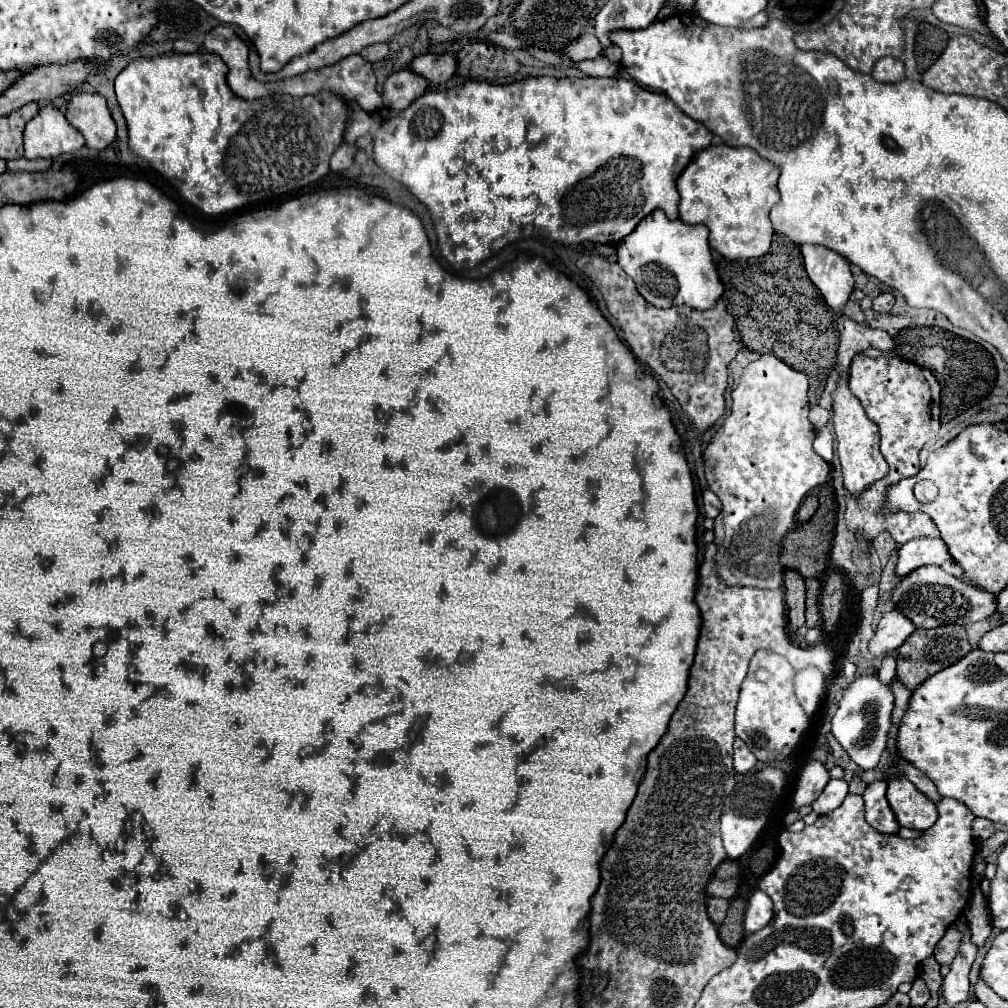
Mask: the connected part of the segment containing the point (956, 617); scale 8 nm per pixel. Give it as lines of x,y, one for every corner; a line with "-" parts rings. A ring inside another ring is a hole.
923,566
911,572
909,576
905,576
893,592
893,604
895,608
903,610
903,614
911,618
911,622
917,628
935,628
941,624
965,626
971,622
985,620
997,610
995,594
987,590
979,590
967,582
961,582
951,574
943,572
939,566

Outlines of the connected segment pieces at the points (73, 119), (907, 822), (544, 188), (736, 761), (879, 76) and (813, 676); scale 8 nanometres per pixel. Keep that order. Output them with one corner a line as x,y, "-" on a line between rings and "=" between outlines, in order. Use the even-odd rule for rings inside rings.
79,92
67,104
67,120
83,134
85,146
103,150
115,140
115,122
101,94
=
895,778
889,782
887,800
895,818
905,828
927,830
937,822
937,806
933,806
907,778
=
537,76
529,80
519,80
511,84
489,84
489,82
465,82
463,86
455,86
449,90
429,90
421,98
417,98
409,108
397,112
389,108
381,108
375,114
367,114
361,110
355,102
349,104
349,124
345,130
345,142
355,142
363,134
373,136
373,160
379,168
383,168
393,180
403,182
413,196
417,196
431,212
435,232
439,238
439,252
441,256
457,270
461,268
475,268
477,264
489,260
499,250
503,250
507,244
517,242
521,238
547,238
559,244
581,244
585,240
599,242
599,244
611,244
617,246
627,234
635,230
635,226
655,208
661,208
669,220
677,220
677,178
681,170
689,164
693,152
705,150
711,144
713,134
701,126
701,122
695,122
689,118
683,110
679,110
671,98
665,94
651,92
643,86
639,86
633,80
625,78
553,78
553,76
=
739,738
733,742
733,766
739,774
747,774
753,766
757,764
757,758
753,756
753,752
745,746
745,742
741,742
=
885,56
875,62
871,76
877,82
901,82
905,78
905,66
901,60
=
805,668
799,670
795,676
795,694
803,710
811,716
821,700
823,688
825,688
825,678
817,668

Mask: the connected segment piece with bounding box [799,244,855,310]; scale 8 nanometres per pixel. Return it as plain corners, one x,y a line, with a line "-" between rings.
799,244
799,250
803,254
803,266
811,282
823,294
825,302
833,310
841,310
847,304
855,284
849,262
837,252
831,252
823,246

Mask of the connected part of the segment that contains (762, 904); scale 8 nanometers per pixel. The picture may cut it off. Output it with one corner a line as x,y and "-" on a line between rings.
755,890
745,912
745,932
753,934
765,928
773,918
773,902
763,890

